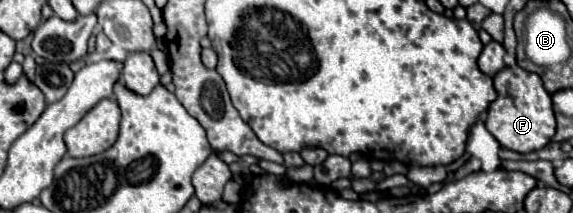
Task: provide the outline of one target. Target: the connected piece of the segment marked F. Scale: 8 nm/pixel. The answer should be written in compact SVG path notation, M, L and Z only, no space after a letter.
M505 67L495 75L495 89L499 97L489 105L485 127L507 149L529 153L543 149L555 135L555 111L551 95L545 91L541 77L521 67Z

